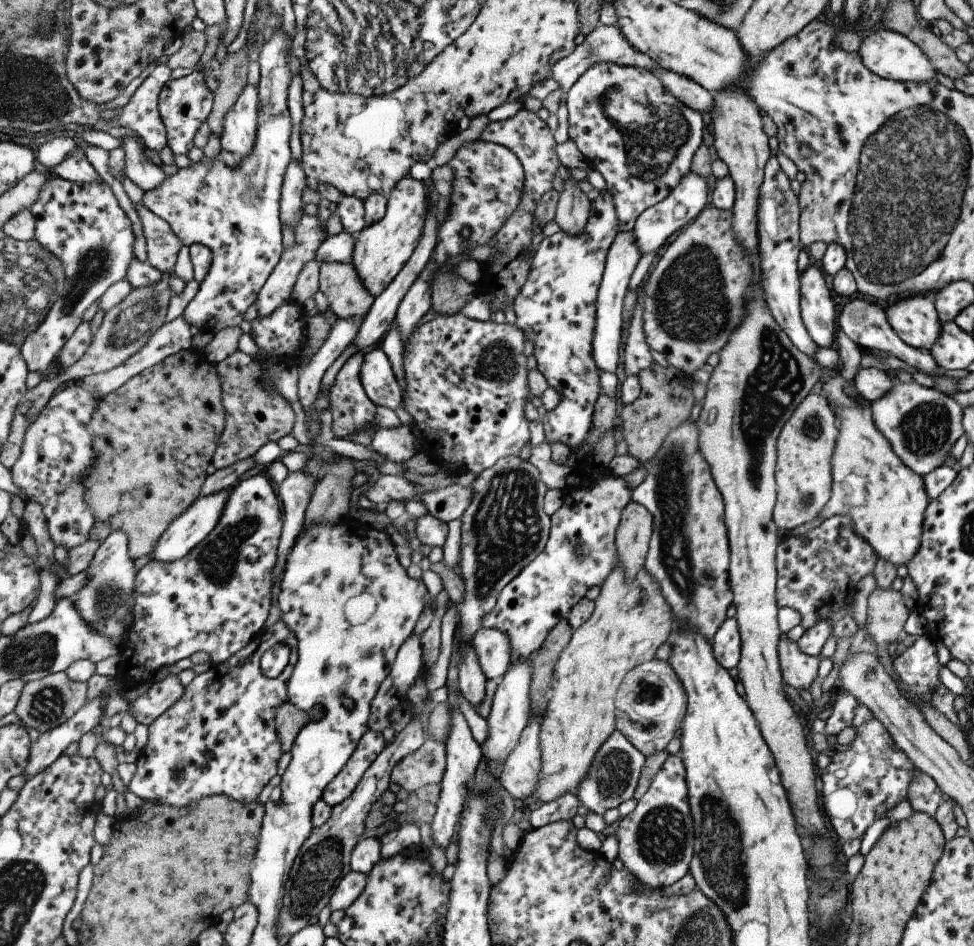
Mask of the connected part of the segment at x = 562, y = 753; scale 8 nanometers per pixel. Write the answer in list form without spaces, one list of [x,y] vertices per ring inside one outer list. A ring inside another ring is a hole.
[[[616,565],[613,572],[598,587],[599,594],[594,600],[591,616],[572,632],[571,640],[555,661],[553,692],[548,709],[541,720],[542,769],[535,794],[535,797],[544,804],[549,804],[564,792],[574,794],[595,756],[595,751],[615,730],[614,701],[625,673],[653,659],[655,650],[667,640],[671,632],[673,616],[670,606],[665,602],[659,584],[644,568],[639,569],[639,572],[628,581],[623,567]]]

